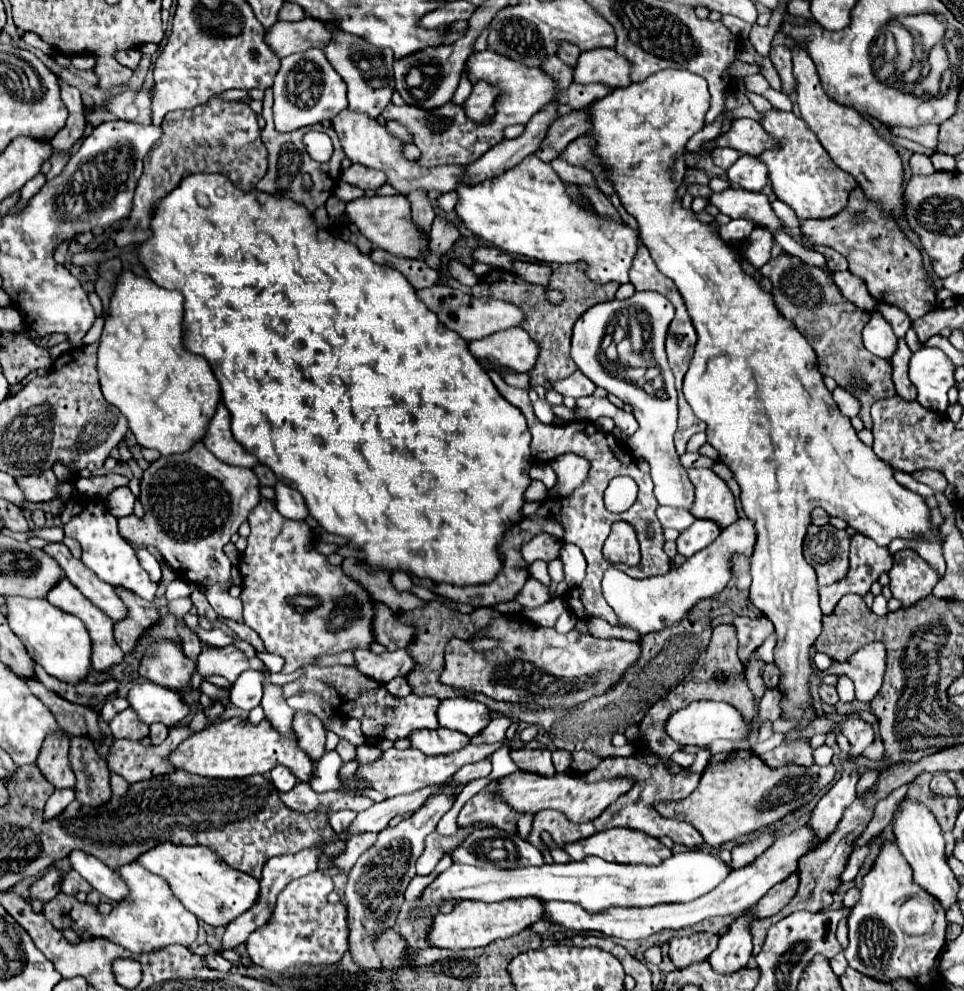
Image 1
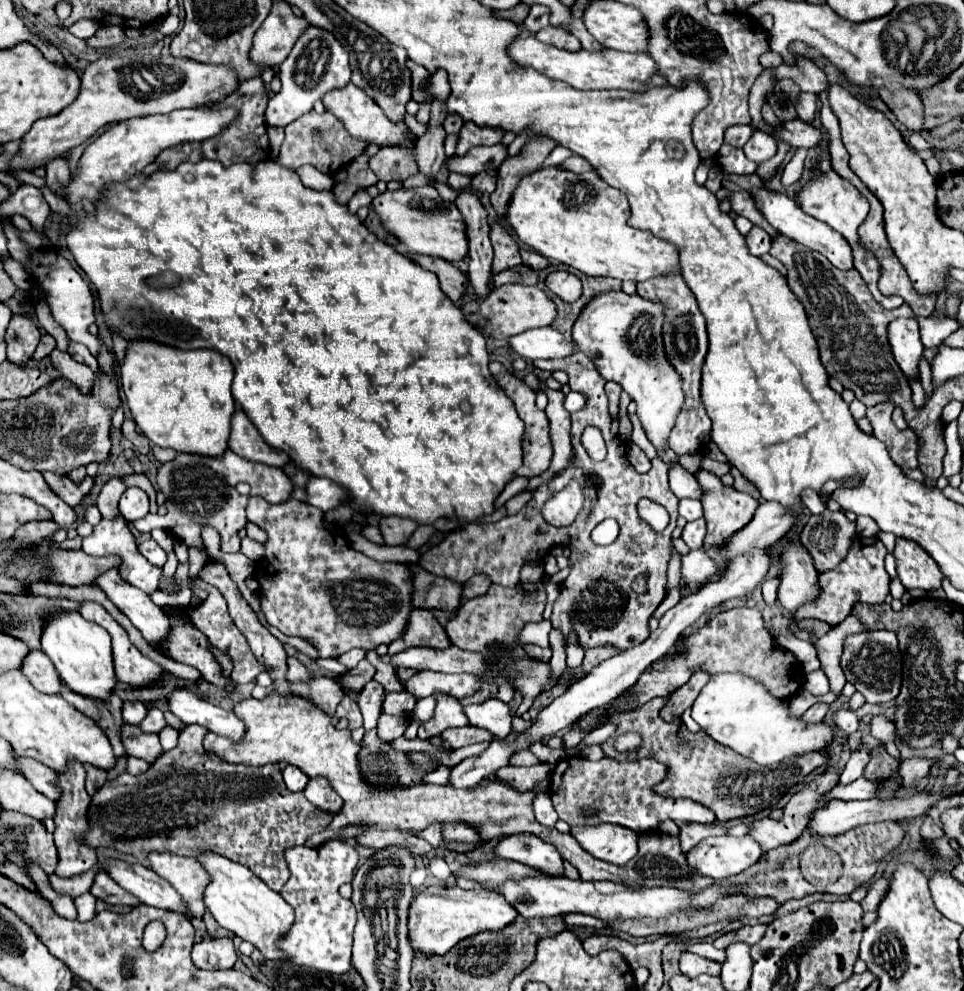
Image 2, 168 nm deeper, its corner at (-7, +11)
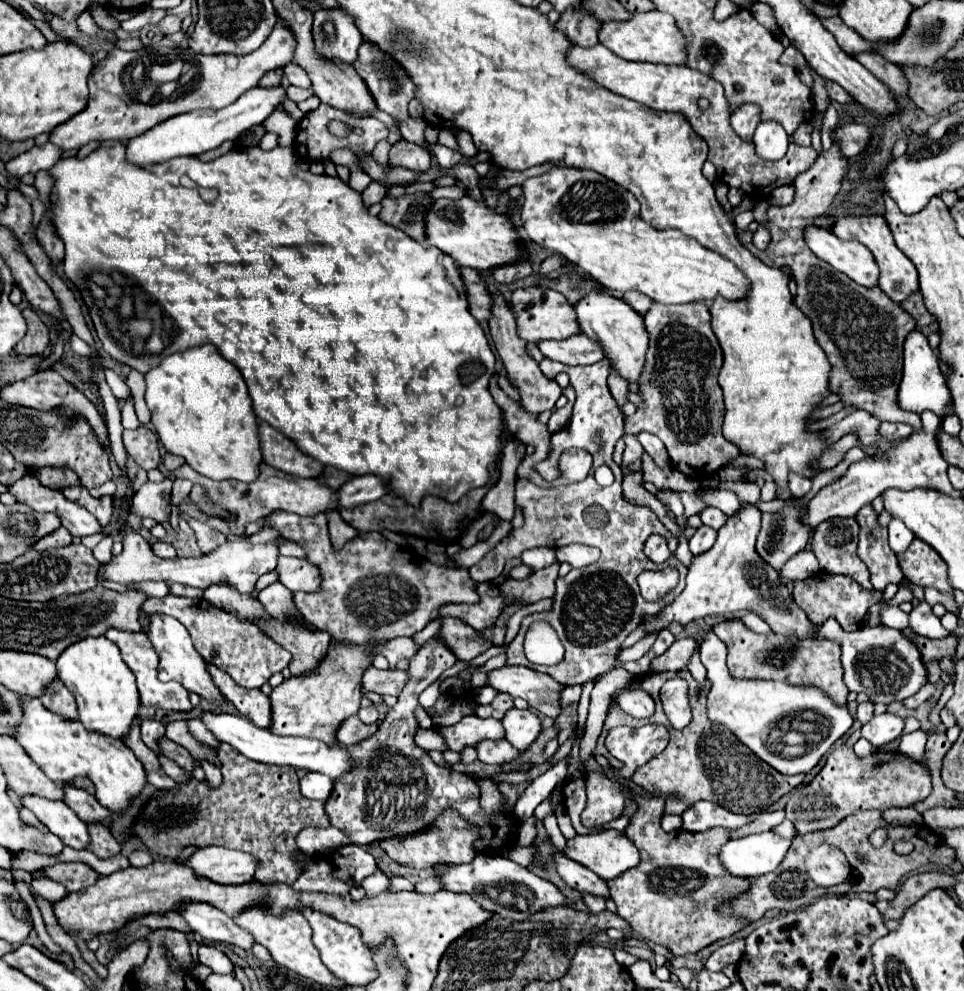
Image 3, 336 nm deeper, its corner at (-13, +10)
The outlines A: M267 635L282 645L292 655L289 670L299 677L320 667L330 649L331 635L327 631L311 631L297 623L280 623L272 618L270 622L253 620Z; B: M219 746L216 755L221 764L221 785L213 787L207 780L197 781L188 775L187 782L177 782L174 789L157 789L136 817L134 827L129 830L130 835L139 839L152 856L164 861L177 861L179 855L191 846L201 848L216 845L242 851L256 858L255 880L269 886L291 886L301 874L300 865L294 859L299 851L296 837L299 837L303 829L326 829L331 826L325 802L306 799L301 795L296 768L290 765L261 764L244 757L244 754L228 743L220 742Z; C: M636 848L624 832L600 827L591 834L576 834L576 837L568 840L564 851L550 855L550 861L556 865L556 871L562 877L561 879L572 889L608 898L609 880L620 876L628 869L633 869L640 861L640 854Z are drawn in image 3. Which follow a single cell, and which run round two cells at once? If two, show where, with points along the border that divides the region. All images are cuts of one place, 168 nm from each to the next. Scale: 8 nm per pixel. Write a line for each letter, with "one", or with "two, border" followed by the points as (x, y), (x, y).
A: one
B: one
C: two, border (563, 851), (567, 856), (587, 866), (607, 883)

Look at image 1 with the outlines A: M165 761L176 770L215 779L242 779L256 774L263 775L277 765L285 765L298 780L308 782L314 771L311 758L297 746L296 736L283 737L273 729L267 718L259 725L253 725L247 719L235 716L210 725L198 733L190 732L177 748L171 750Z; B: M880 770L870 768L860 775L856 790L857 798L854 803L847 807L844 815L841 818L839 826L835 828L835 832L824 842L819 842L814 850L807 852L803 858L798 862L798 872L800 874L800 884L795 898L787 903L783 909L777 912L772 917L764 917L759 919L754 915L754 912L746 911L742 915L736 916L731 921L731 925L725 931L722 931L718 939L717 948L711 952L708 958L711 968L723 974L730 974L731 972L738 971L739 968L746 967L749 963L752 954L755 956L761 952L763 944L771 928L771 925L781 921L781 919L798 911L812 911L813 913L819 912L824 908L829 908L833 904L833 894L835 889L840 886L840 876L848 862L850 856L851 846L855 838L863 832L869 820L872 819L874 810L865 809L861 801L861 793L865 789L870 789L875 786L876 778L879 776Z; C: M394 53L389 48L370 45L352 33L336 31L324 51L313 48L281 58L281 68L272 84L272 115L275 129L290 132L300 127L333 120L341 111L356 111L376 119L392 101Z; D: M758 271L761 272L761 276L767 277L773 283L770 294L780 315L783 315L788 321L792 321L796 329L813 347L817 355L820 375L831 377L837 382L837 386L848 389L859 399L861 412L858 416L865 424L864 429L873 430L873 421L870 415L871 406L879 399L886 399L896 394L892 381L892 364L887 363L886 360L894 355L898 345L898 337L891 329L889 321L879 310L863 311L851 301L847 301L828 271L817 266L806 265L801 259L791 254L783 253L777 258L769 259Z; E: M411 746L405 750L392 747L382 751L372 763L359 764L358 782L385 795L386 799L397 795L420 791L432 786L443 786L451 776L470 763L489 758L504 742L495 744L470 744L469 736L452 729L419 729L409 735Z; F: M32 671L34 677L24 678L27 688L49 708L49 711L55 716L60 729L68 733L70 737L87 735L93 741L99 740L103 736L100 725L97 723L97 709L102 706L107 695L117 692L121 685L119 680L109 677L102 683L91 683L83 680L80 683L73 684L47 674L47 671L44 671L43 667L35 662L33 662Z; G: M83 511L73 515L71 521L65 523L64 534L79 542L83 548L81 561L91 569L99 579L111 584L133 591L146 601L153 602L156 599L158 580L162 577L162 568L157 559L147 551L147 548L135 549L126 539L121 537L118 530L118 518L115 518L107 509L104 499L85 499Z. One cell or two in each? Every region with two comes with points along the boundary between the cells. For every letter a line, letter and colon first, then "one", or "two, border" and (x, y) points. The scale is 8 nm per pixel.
A: one
B: two, border (758, 918), (749, 927), (751, 931), (752, 953)
C: two, border (324, 51), (327, 61), (346, 86), (345, 94), (348, 107)
D: two, border (870, 312), (861, 329), (862, 344), (871, 352), (886, 359)
E: two, border (469, 744), (453, 752), (434, 755), (427, 754), (413, 746), (410, 747)
F: two, border (33, 677), (65, 699), (96, 709)
G: two, border (136, 549), (135, 556), (138, 564), (150, 578), (157, 581)

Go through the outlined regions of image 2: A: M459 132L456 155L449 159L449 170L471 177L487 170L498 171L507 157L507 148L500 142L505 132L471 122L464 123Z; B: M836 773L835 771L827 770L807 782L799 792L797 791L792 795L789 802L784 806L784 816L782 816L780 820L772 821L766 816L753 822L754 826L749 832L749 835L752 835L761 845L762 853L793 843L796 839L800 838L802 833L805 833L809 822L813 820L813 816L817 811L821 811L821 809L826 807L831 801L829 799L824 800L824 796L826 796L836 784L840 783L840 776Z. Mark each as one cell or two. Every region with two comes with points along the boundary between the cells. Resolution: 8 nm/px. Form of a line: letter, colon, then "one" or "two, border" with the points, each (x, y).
A: two, border (501, 143), (474, 146), (465, 154), (456, 155)
B: one

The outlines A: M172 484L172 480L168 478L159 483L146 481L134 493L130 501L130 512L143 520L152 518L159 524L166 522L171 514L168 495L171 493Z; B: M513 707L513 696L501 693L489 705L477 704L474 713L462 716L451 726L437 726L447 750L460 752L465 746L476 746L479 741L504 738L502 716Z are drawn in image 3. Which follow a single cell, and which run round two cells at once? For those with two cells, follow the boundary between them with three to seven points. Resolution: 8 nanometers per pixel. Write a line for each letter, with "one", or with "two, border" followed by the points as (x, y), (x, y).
A: one
B: two, border (473, 713), (478, 716), (493, 717), (500, 720)

